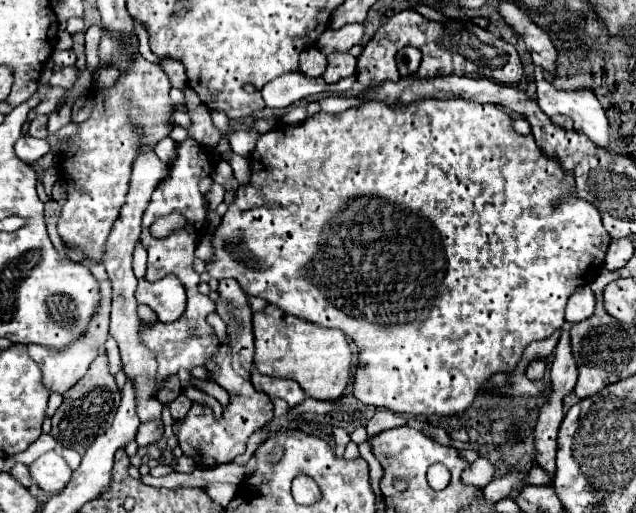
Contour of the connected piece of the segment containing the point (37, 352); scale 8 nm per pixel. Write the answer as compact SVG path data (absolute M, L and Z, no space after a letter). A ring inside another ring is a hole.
M104 280L104 282L98 282L98 286L100 286L100 304L98 304L94 316L90 318L86 330L84 330L72 344L68 344L68 346L62 348L62 350L54 350L54 348L40 346L40 344L28 344L28 354L30 354L32 360L40 366L42 376L44 376L44 382L46 382L46 388L52 390L52 392L60 392L60 394L64 394L70 386L74 386L74 384L86 374L88 366L90 366L92 360L98 356L100 346L106 342L106 336L108 336L108 324L110 324L112 284L110 284L108 280Z

